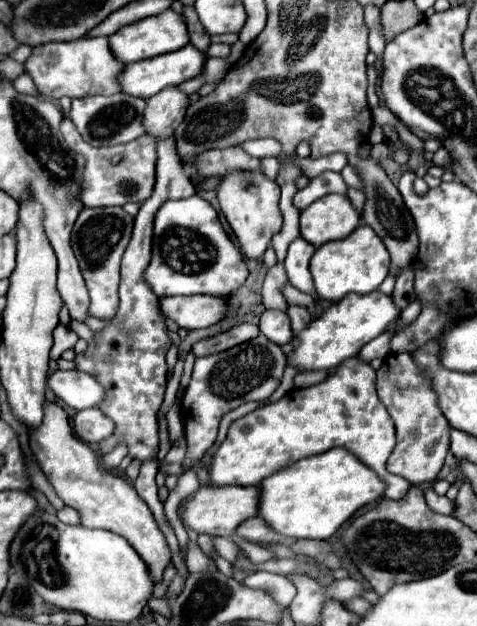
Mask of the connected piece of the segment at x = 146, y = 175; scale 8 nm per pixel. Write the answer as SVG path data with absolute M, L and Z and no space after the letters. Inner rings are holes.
M65 118L61 122L61 134L69 148L85 158L85 170L83 170L83 180L81 180L81 202L87 208L105 208L105 206L123 206L127 202L145 202L155 184L155 138L149 134L143 134L141 138L119 144L119 146L109 146L109 148L95 148L87 144L81 134L77 132L75 124ZM113 154L123 154L121 164L111 164Z

